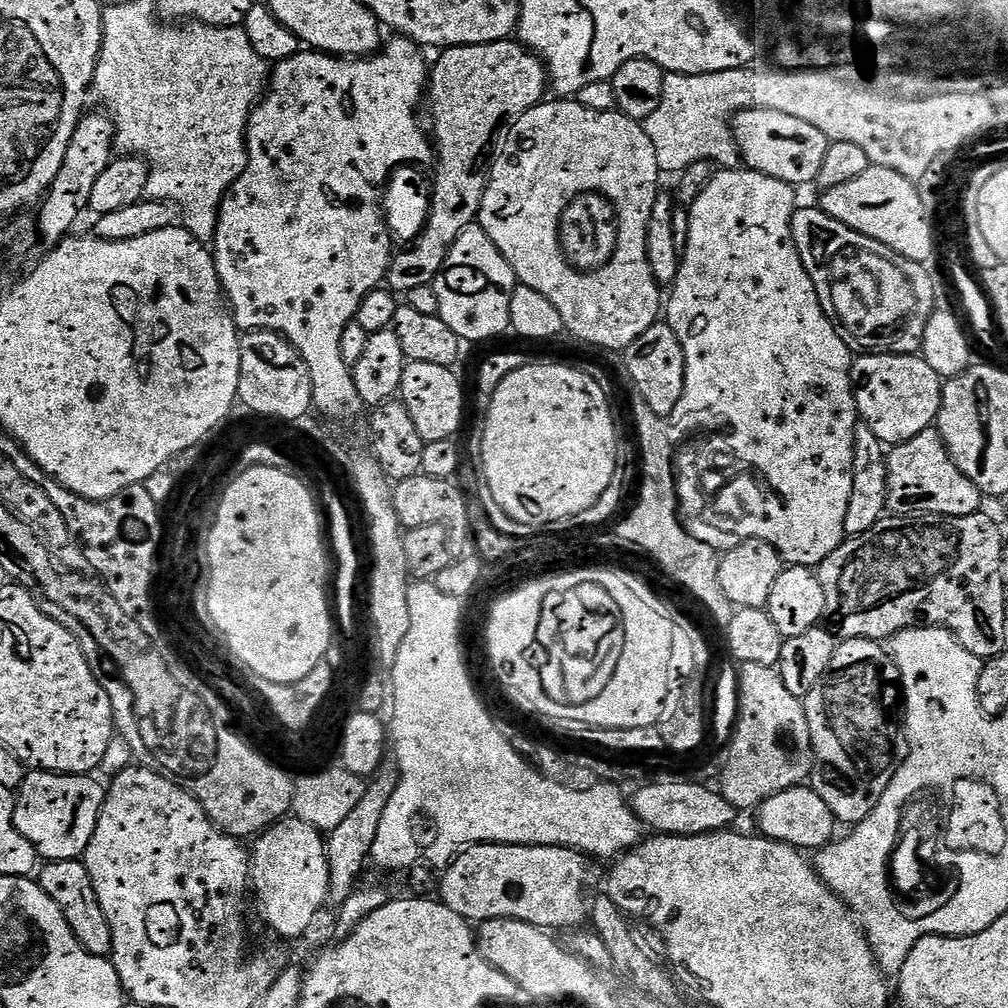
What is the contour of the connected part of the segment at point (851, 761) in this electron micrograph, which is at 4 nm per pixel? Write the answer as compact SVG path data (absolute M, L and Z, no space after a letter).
M875 640L839 641L828 673L802 703L816 755L810 786L841 825L860 824L886 794L902 752L902 685L895 659Z

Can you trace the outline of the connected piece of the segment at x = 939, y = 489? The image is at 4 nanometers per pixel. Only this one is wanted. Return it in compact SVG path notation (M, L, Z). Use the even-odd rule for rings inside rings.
M936 427L922 430L905 444L895 445L887 453L888 512L896 518L947 518L969 516L981 511L982 493L970 478L958 470L946 450Z

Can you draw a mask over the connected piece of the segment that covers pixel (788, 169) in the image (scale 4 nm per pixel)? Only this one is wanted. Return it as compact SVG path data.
M752 108L738 113L732 121L732 133L736 139L736 151L751 171L778 178L793 186L815 185L819 181L830 142L826 134L810 126L810 122L802 122L802 118L790 118L790 114L776 110Z

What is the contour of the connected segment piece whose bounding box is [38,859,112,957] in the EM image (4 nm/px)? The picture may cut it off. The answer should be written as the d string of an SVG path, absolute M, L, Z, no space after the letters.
M83 859L54 860L45 863L38 872L40 889L62 910L70 930L76 936L76 941L90 954L111 957L112 931L110 922L106 922L106 914L102 914L102 906L94 894L94 882L90 882L90 874L86 870Z

